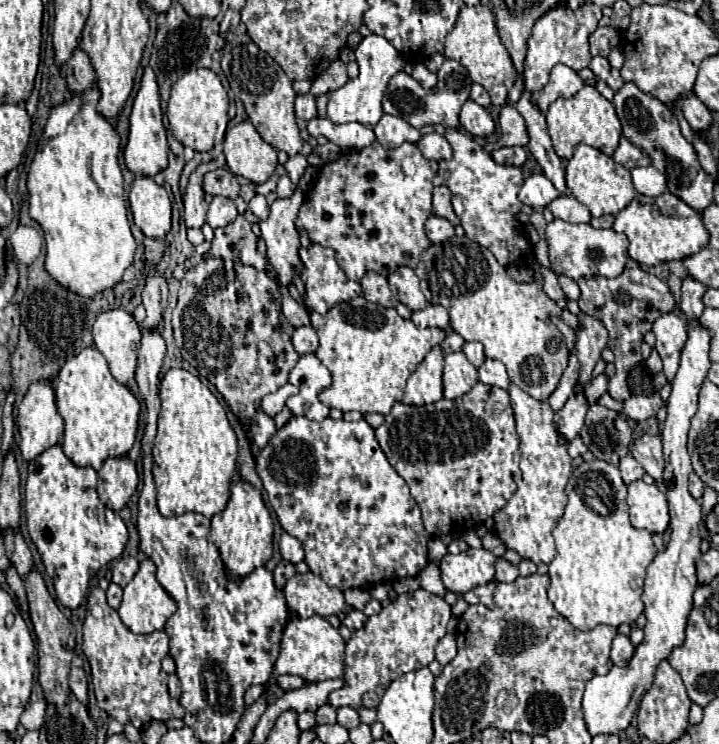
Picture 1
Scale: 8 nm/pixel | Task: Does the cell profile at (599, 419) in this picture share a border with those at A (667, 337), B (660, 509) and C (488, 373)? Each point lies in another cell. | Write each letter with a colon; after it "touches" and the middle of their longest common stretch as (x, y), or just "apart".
A: apart
B: apart
C: apart

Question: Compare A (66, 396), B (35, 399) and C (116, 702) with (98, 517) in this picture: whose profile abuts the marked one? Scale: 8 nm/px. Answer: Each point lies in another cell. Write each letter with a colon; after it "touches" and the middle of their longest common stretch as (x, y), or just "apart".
A: touches (75, 463)
B: touches (43, 451)
C: touches (87, 594)

